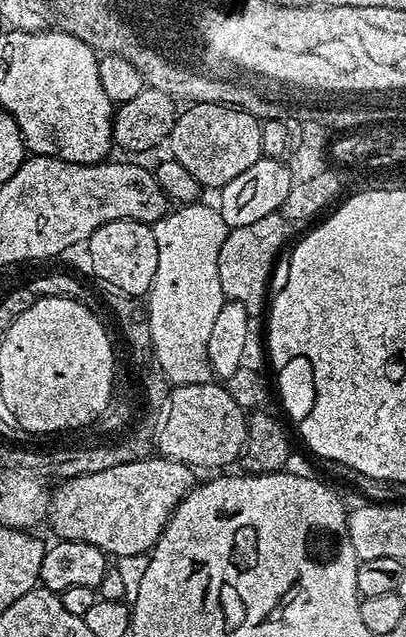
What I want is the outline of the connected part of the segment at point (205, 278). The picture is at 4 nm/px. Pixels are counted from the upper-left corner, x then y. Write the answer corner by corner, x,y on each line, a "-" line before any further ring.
180,204
169,209
157,222
151,223
154,240
158,240
158,272
146,295
146,309
150,320
152,351
160,370
173,387
213,381
212,364
208,360
208,341
214,320
226,301
218,278
218,252
226,240
230,227
222,220
215,205

